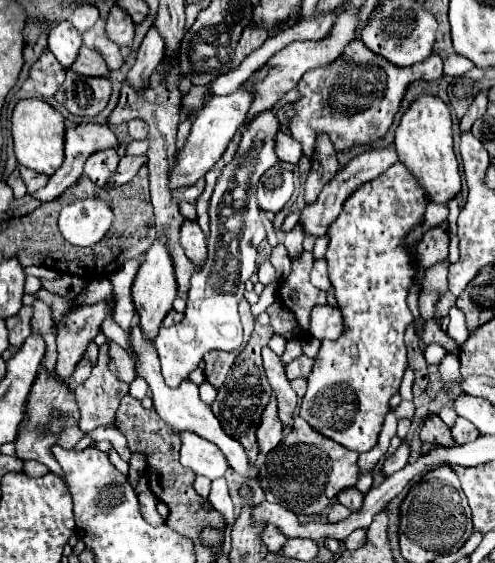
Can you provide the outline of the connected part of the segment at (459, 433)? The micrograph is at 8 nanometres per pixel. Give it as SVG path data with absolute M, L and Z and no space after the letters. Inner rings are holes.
M457 417L457 421L455 421L451 433L453 433L453 441L455 441L457 445L463 445L463 443L475 441L475 439L479 437L477 427L475 427L471 421L463 419L463 417Z

